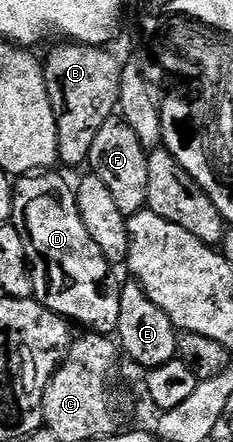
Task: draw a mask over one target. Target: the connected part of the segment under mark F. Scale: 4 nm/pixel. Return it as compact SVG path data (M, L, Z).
M114 117L108 119L103 125L103 129L99 129L99 133L95 133L95 141L91 145L87 167L91 174L99 177L99 181L103 181L103 185L107 185L107 190L110 191L115 205L119 208L119 213L128 217L146 210L148 160L149 152L143 149L143 145L139 145L139 137L132 131L131 125L127 125L120 117Z

